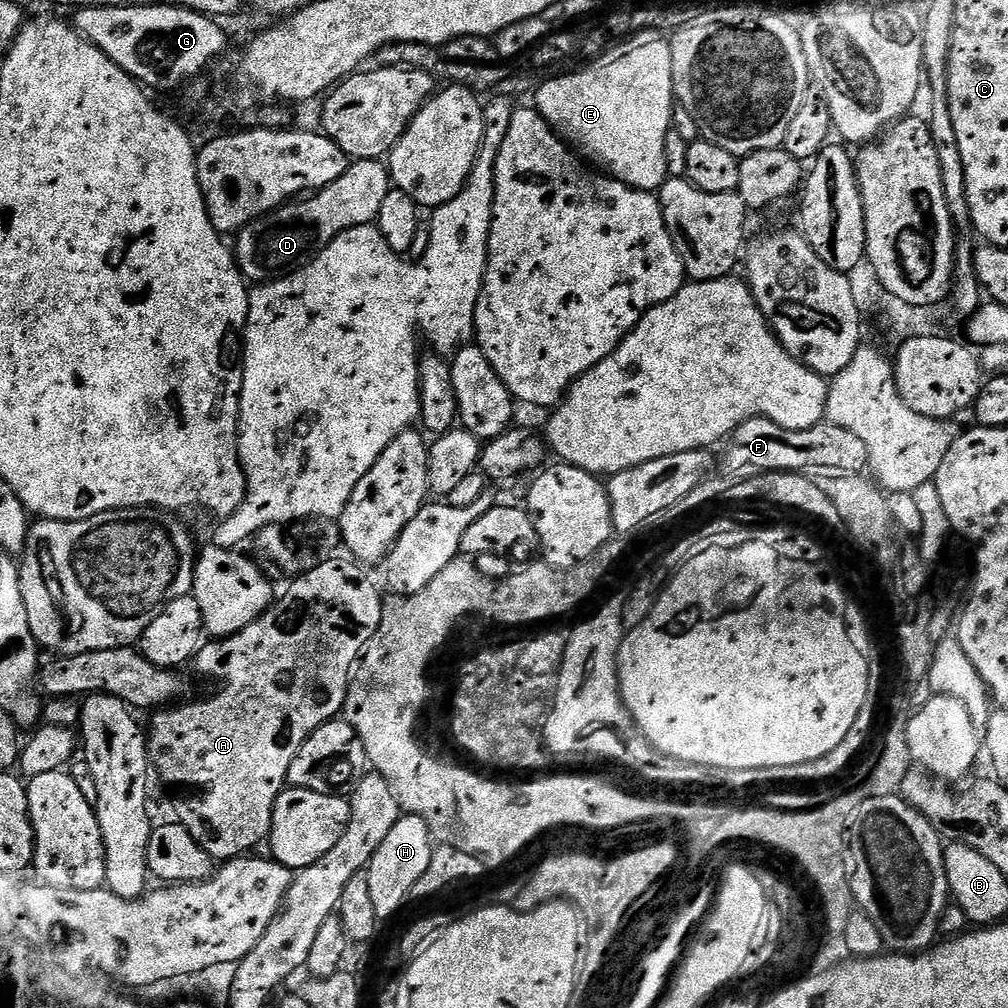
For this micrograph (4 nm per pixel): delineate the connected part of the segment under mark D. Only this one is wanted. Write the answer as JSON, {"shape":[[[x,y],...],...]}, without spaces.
{"shape":[[[358,160],[349,163],[346,174],[338,182],[328,184],[319,192],[313,192],[284,204],[275,212],[247,224],[235,237],[234,255],[236,265],[245,281],[253,285],[282,280],[300,272],[346,230],[354,226],[371,224],[379,212],[385,211],[388,197],[393,189],[390,168],[379,160]]]}

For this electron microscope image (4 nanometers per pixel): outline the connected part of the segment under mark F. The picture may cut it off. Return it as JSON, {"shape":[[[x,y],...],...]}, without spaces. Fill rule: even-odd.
{"shape":[[[756,416],[741,424],[727,444],[728,457],[719,461],[718,468],[738,482],[764,472],[807,474],[810,470],[846,470],[846,474],[861,474],[868,467],[865,443],[841,426],[827,422],[815,424],[810,430],[786,430],[772,420]]]}

